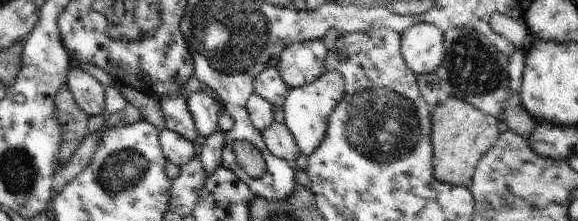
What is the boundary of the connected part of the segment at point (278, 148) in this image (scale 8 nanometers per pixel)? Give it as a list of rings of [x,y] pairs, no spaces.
[[[273,123],[261,132],[266,148],[275,157],[288,160],[290,163],[299,157],[300,151],[292,133],[284,123]]]

